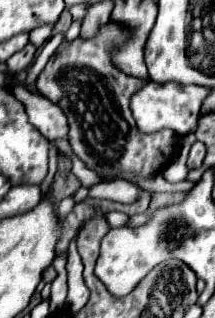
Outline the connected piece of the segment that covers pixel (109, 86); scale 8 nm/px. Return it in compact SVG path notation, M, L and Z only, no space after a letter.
M106 22L100 26L94 38L78 36L72 42L64 40L48 60L46 68L40 72L36 86L42 96L58 104L68 116L68 140L86 168L92 168L92 172L106 180L114 180L120 172L152 178L160 174L178 154L180 136L174 130L162 130L154 134L144 134L138 130L132 118L130 98L148 82L142 78L132 78L112 66L112 46L120 46L120 42L114 44L112 34L122 34L122 30L112 26L112 22Z

